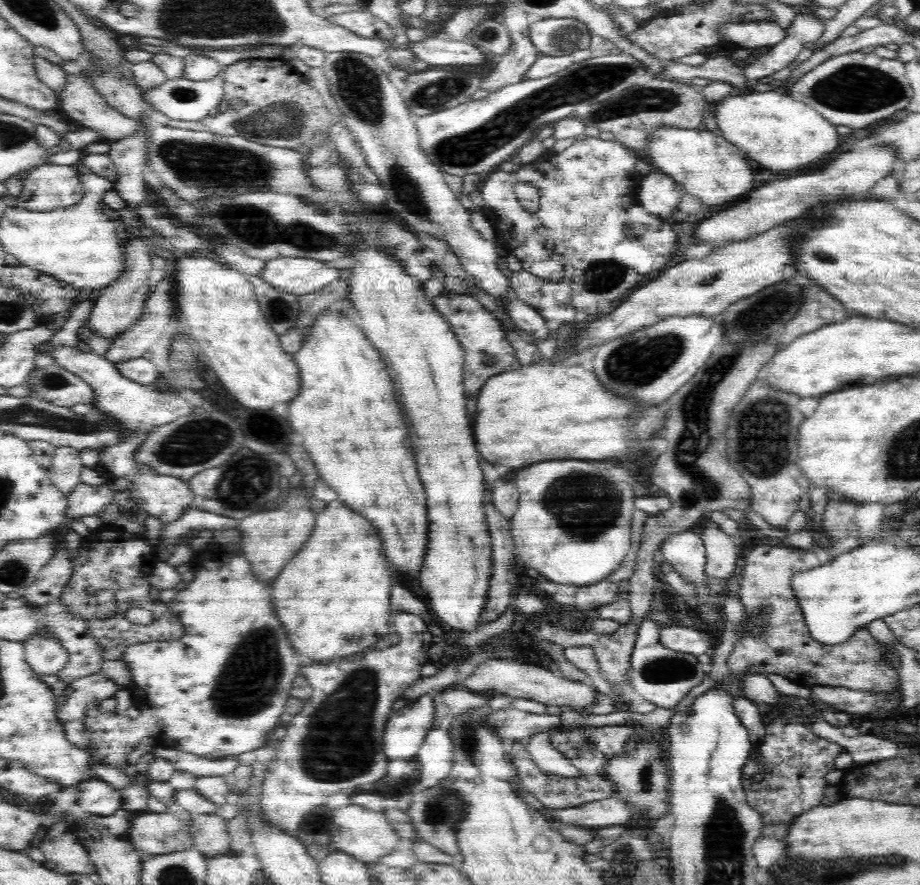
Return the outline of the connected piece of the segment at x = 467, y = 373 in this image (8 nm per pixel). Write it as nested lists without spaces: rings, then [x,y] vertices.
[[[443,290],[437,298],[431,300],[435,310],[442,314],[450,324],[451,330],[464,349],[463,385],[466,398],[474,400],[481,388],[490,377],[510,370],[518,370],[520,363],[514,347],[506,337],[506,330],[490,311],[486,310],[480,302],[466,294],[452,294]]]

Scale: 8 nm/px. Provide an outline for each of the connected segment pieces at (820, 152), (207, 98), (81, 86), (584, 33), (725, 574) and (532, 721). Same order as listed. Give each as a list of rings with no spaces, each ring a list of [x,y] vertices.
[[[755,89],[743,95],[727,95],[716,101],[715,105],[713,116],[720,129],[721,137],[746,150],[752,160],[764,164],[770,170],[794,170],[818,162],[826,154],[836,152],[836,146],[840,142],[834,124],[826,120],[817,110],[810,108],[804,102],[798,102],[788,93],[762,92]]]
[[[221,73],[210,80],[203,81],[193,81],[188,78],[166,79],[166,82],[146,91],[145,100],[171,120],[200,120],[214,113],[223,103],[224,77],[222,75]]]
[[[86,74],[68,75],[66,88],[56,94],[58,110],[63,116],[78,120],[85,128],[91,128],[101,134],[101,140],[107,139],[118,142],[130,134],[138,134],[144,125],[140,121],[132,120],[117,110],[114,110],[104,97],[94,88],[92,81]]]
[[[546,18],[532,21],[528,28],[540,54],[562,56],[589,48],[592,33],[575,18]]]
[[[712,522],[702,525],[699,534],[705,547],[706,568],[704,572],[706,576],[715,581],[718,578],[730,578],[738,562],[738,548],[732,540],[732,535],[726,534],[716,523]]]
[[[512,709],[510,712],[494,711],[489,716],[490,726],[497,726],[497,733],[506,741],[523,742],[529,736],[556,729],[556,732],[570,731],[563,727],[560,715],[524,712]]]

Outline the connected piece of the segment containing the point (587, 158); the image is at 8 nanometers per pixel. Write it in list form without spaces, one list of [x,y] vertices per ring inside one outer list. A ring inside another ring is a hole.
[[[586,137],[584,139],[575,140],[571,146],[567,147],[566,149],[564,149],[563,151],[559,153],[556,153],[555,156],[550,156],[548,160],[546,160],[546,158],[544,158],[544,160],[536,159],[536,162],[534,161],[534,164],[533,162],[529,164],[525,164],[523,165],[523,167],[519,167],[517,171],[514,171],[512,173],[507,173],[504,171],[497,171],[497,170],[494,172],[491,172],[489,175],[485,176],[484,180],[482,181],[482,184],[479,186],[479,189],[481,191],[482,198],[484,199],[484,202],[485,202],[483,212],[484,214],[486,214],[486,216],[489,218],[489,220],[492,222],[495,228],[495,232],[496,232],[495,241],[497,241],[497,244],[499,244],[499,246],[501,246],[504,250],[507,250],[508,254],[512,254],[512,256],[516,256],[516,258],[518,258],[518,261],[522,263],[522,267],[524,271],[528,271],[530,272],[530,274],[537,275],[540,278],[544,278],[544,279],[557,278],[558,276],[562,274],[562,269],[564,266],[570,265],[574,267],[575,274],[573,276],[573,283],[574,283],[573,284],[573,297],[571,298],[571,300],[572,300],[572,307],[574,307],[574,309],[576,309],[576,311],[578,312],[582,312],[582,313],[596,312],[596,308],[598,308],[598,302],[602,302],[602,300],[608,300],[608,302],[612,302],[612,300],[618,300],[618,298],[624,299],[624,296],[626,296],[626,294],[630,294],[630,292],[632,292],[632,290],[634,290],[634,288],[638,286],[638,282],[636,282],[636,280],[642,280],[642,282],[644,282],[644,280],[646,280],[648,276],[654,276],[656,272],[660,272],[660,270],[656,270],[656,268],[662,268],[662,266],[664,266],[664,264],[666,264],[666,262],[670,260],[670,256],[672,256],[672,254],[676,252],[676,248],[678,248],[678,238],[676,238],[676,232],[672,229],[672,227],[670,227],[669,221],[666,224],[664,224],[664,221],[658,220],[658,217],[654,216],[653,214],[650,214],[637,201],[637,190],[639,189],[640,183],[642,182],[642,176],[636,171],[636,164],[638,164],[638,158],[636,158],[636,156],[634,155],[634,152],[630,150],[630,148],[624,146],[622,143],[618,141],[612,141],[612,140],[603,140],[603,139],[600,139],[600,137]],[[517,182],[528,182],[532,184],[532,186],[535,186],[536,189],[538,189],[538,194],[540,197],[540,206],[538,206],[538,212],[534,212],[534,214],[530,214],[519,203],[519,201],[516,198],[515,192],[513,191],[513,184],[516,184]]]

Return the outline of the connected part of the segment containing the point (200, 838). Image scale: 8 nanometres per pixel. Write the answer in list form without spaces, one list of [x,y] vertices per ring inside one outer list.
[[[216,814],[194,815],[190,821],[193,848],[211,858],[229,852],[228,820]]]

